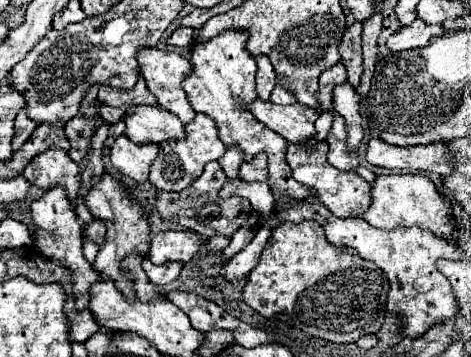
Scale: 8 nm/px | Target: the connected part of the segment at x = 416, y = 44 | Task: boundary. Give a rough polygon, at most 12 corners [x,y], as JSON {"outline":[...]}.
{"outline":[[420,18],[394,32],[390,52],[424,48],[444,34],[440,24],[426,26]]}

